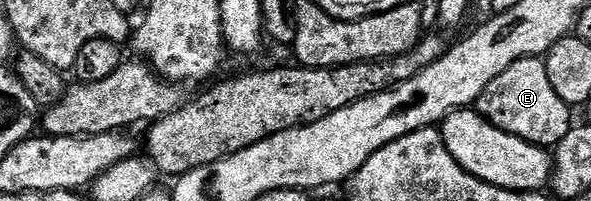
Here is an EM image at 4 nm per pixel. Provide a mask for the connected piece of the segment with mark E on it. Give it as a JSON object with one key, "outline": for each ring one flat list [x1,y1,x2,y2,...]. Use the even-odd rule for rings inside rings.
{"outline":[[541,57,516,60,504,68,504,72,484,88,476,109,496,128,543,148,554,148,568,136,572,127,571,107,556,96,556,88,552,88,552,80,548,80,548,68]]}

